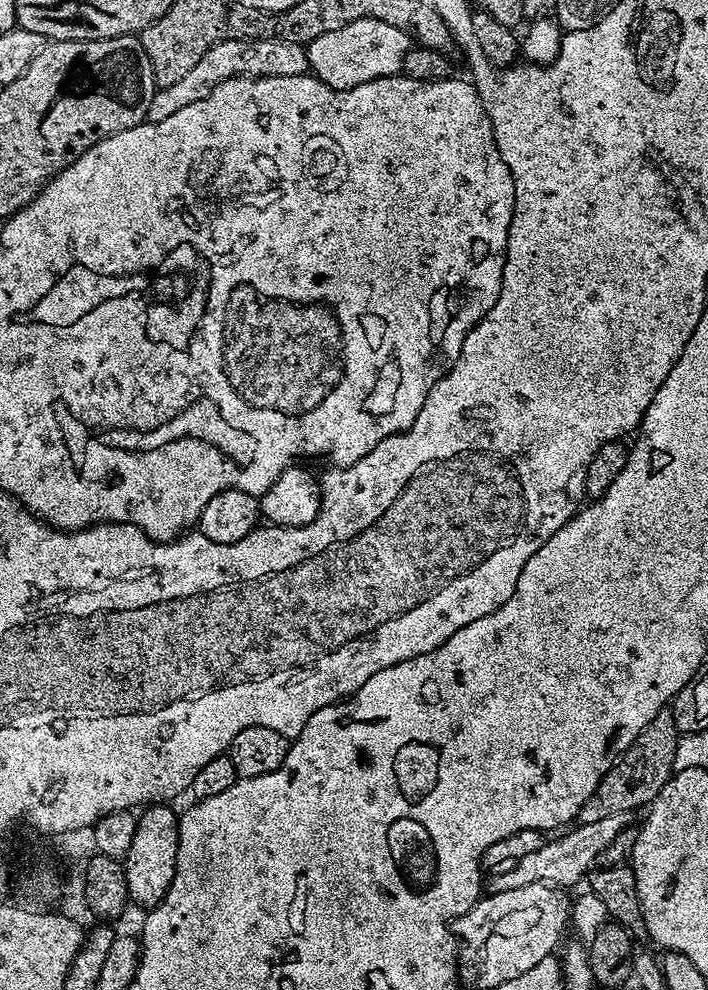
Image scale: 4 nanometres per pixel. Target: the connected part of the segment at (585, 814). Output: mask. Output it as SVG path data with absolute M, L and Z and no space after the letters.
M671 710L654 714L654 718L650 718L638 738L634 738L632 745L613 760L604 773L602 782L598 782L594 794L586 798L586 802L580 807L579 823L602 822L602 818L611 818L613 814L623 812L632 814L635 813L635 808L642 810L651 804L662 786L666 786L668 779L674 775L674 750L678 750L681 735Z

